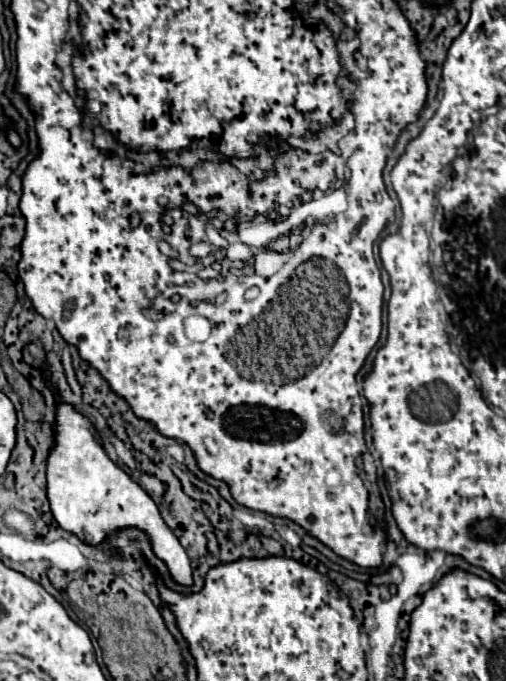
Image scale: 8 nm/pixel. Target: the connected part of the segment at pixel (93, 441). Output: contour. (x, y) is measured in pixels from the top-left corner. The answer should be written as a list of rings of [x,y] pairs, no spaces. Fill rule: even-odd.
[[[62,401],[56,407],[56,447],[48,457],[48,501],[58,525],[86,545],[102,545],[118,529],[126,527],[144,531],[154,555],[168,565],[172,579],[180,585],[192,585],[190,559],[160,517],[156,503],[130,475],[108,459],[96,427],[72,405]]]

